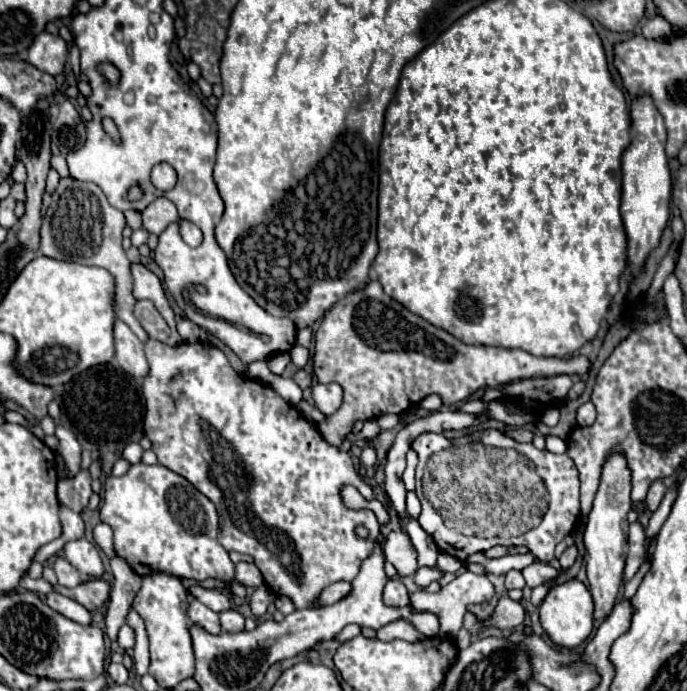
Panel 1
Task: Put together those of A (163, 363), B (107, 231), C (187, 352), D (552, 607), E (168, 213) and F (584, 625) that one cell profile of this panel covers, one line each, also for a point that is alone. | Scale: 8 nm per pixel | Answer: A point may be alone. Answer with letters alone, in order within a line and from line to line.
A C
B
D F
E

